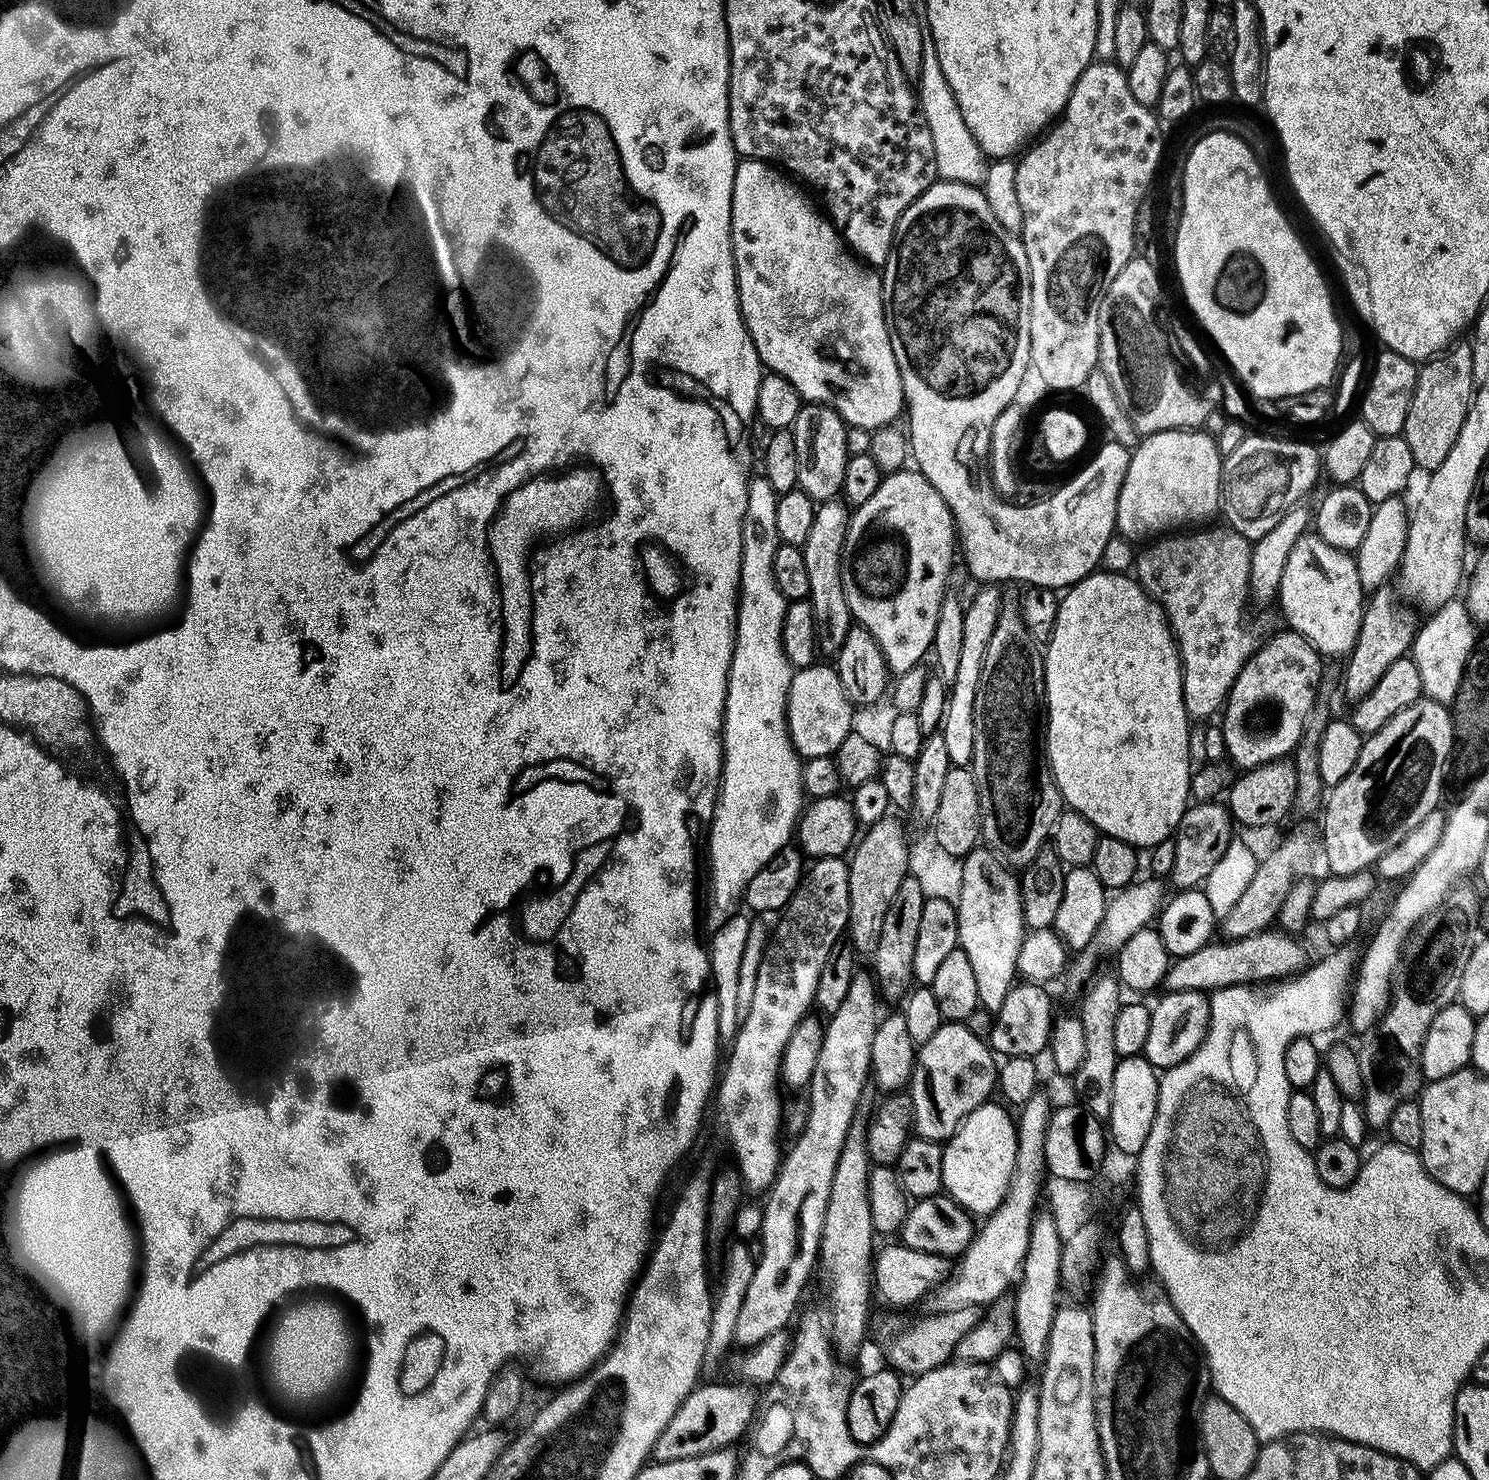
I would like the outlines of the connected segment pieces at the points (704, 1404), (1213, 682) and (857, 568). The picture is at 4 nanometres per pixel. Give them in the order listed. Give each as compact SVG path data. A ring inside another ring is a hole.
M739 1382L740 1384L704 1384L692 1389L691 1394L681 1402L678 1410L657 1438L654 1447L654 1456L657 1461L681 1460L682 1458L694 1458L705 1456L708 1452L717 1452L720 1448L728 1448L740 1435L749 1431L753 1423L752 1416L758 1402L757 1385L751 1382Z
M1232 527L1208 528L1205 532L1188 530L1185 536L1168 534L1149 543L1144 553L1134 560L1134 576L1141 588L1160 605L1176 638L1182 666L1182 694L1189 717L1204 722L1223 709L1228 692L1242 666L1258 647L1258 639L1244 625L1244 607L1249 607L1248 579L1251 572L1252 544Z
M901 470L899 472L889 472L881 479L880 484L866 502L862 502L854 508L854 511L848 517L848 529L846 538L842 546L842 562L840 563L840 573L842 574L842 590L846 594L846 606L850 610L853 621L857 625L865 628L873 635L874 640L881 648L885 656L885 662L888 664L889 673L897 677L904 676L911 668L917 667L921 663L923 656L929 655L932 639L934 638L934 625L938 622L938 606L942 606L942 598L949 591L948 575L952 572L952 554L958 550L958 537L956 534L956 524L952 520L952 512L942 502L938 490L930 486L930 482L918 470Z

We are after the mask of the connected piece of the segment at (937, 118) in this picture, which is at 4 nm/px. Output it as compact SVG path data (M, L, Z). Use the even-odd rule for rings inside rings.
M925 22L922 26L923 62L922 74L918 78L918 102L920 111L930 126L934 141L935 164L937 175L943 180L957 181L960 184L978 184L983 181L986 160L980 146L966 126L961 107L954 98L946 76L942 74L941 62L938 61L937 47L932 31Z

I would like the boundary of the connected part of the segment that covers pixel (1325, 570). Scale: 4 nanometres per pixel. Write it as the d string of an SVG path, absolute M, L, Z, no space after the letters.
M1305 534L1298 538L1293 549L1290 550L1289 557L1286 558L1278 595L1280 612L1284 615L1285 622L1288 623L1285 625L1291 631L1305 636L1315 646L1321 657L1347 657L1358 638L1365 601L1366 589L1358 578L1355 559L1349 553L1330 546L1321 536L1315 534Z

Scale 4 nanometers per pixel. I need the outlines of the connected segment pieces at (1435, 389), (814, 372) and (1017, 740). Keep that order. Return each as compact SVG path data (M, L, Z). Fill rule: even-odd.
M1456 342L1447 350L1435 355L1431 360L1421 363L1416 373L1416 385L1410 402L1410 410L1406 414L1403 437L1406 446L1410 446L1410 454L1414 454L1414 462L1432 473L1442 462L1446 462L1446 454L1454 447L1454 438L1458 438L1458 430L1462 430L1462 422L1466 418L1466 410L1472 401L1472 361L1471 343Z
M741 159L734 174L734 190L732 191L732 253L736 259L736 285L740 291L740 309L744 315L744 325L748 328L750 338L760 355L760 363L769 373L776 373L786 380L797 391L801 401L823 404L833 408L848 426L862 427L869 430L886 428L897 423L905 411L904 387L898 370L898 362L894 362L894 350L890 346L890 334L884 317L884 290L882 280L876 276L869 265L850 254L836 225L822 214L804 197L805 189L793 182L779 167L762 160Z
M1005 603L1003 607L1001 607L1000 613L998 614L998 622L994 626L994 634L990 634L990 646L986 646L986 658L982 662L982 674L980 675L980 681L978 682L978 690L974 694L974 754L972 755L971 769L974 774L974 778L976 779L976 785L978 786L978 802L980 803L980 838L981 841L986 845L986 847L1009 869L1012 870L1023 870L1027 868L1030 862L1034 862L1034 858L1038 855L1040 851L1045 847L1046 841L1052 835L1052 827L1056 825L1058 822L1058 818L1060 817L1060 813L1062 809L1065 807L1064 799L1060 797L1060 791L1058 790L1058 786L1056 785L1056 780L1052 777L1052 767L1048 764L1048 757L1042 751L1041 745L1040 748L1035 744L1035 740L1042 736L1042 720L1036 717L1036 712L1043 713L1045 711L1046 705L1044 702L1044 657L1042 655L1041 649L1038 647L1036 641L1030 638L1030 634L1026 630L1026 622L1022 622L1022 614L1020 613L1019 607L1015 603L1008 604Z

